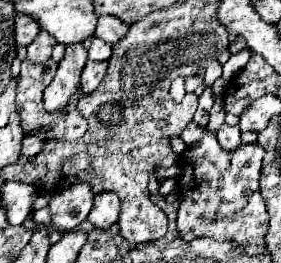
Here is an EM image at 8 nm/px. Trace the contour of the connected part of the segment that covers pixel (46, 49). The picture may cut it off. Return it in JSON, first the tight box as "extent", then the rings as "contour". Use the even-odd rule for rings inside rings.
{"extent":[28,29,58,63],"contour":[[[42,29],[40,35],[28,45],[28,59],[30,59],[30,61],[36,61],[36,63],[48,61],[56,43],[58,43],[58,41],[56,41],[48,31]]]}

